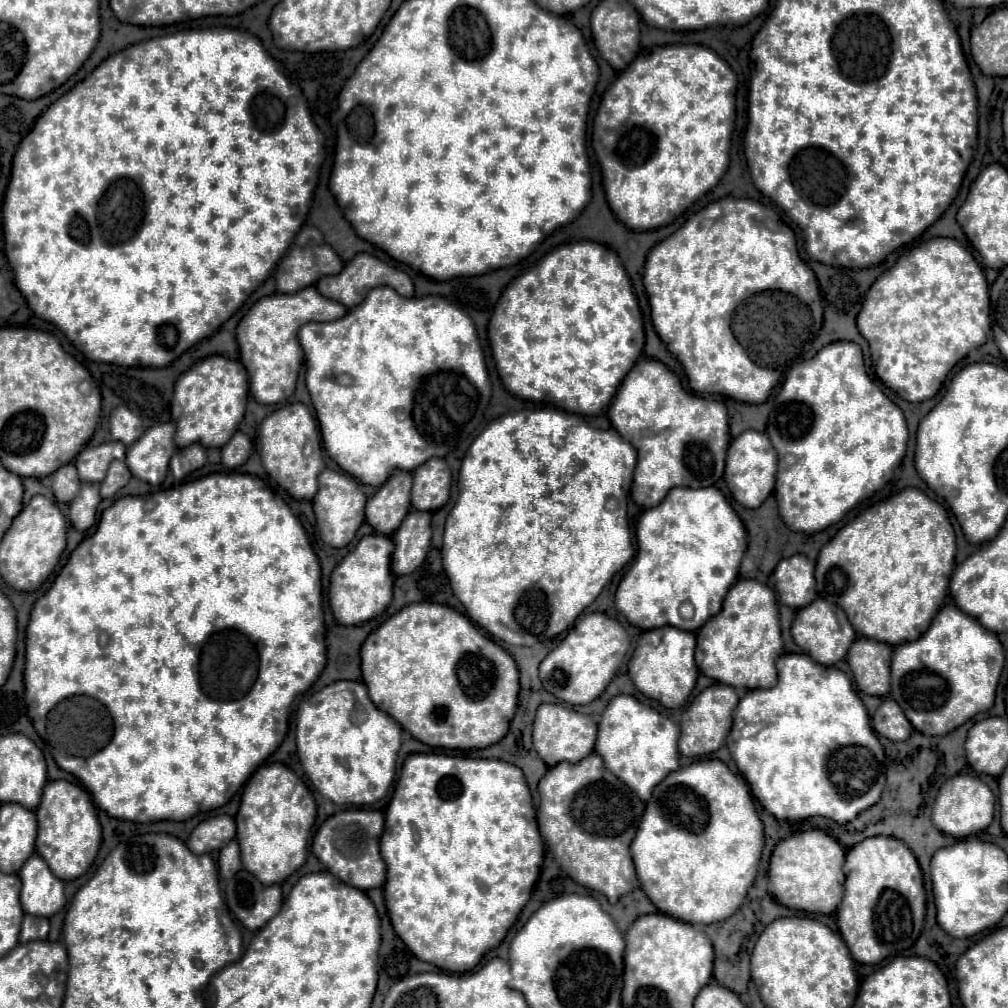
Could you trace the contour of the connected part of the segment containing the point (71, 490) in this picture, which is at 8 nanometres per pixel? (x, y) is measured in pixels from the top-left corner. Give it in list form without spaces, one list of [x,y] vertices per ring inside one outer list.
[[[73,463],[57,469],[51,475],[51,479],[53,479],[53,493],[59,503],[71,503],[71,499],[75,499],[75,495],[79,493],[81,481],[77,477],[77,469]]]

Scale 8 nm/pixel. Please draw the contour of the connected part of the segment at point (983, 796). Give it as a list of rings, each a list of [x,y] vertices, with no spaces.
[[[955,775],[943,783],[935,805],[933,805],[933,825],[955,839],[971,837],[983,829],[987,829],[995,815],[995,795],[991,789],[977,777],[971,775]]]

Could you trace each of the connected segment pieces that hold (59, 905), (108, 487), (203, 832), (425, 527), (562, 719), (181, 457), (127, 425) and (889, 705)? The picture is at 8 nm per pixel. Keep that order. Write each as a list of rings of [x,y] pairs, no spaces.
[[[35,853],[33,857],[29,857],[29,861],[19,871],[19,879],[23,883],[21,905],[25,913],[51,917],[63,909],[63,881],[51,873],[49,865],[45,865],[45,859],[41,855]]]
[[[113,461],[107,471],[107,477],[101,483],[101,497],[113,497],[121,487],[127,485],[129,479],[131,479],[131,473],[125,461]]]
[[[217,815],[199,823],[193,829],[187,845],[193,853],[211,853],[225,847],[235,837],[235,833],[235,819],[229,815]]]
[[[411,511],[395,531],[395,551],[391,569],[395,575],[413,573],[427,557],[431,545],[431,513]]]
[[[543,703],[537,709],[533,723],[533,747],[549,767],[561,761],[569,761],[569,763],[581,761],[581,757],[593,753],[595,737],[597,737],[597,723],[585,713],[577,713],[557,703]]]
[[[189,445],[179,449],[170,461],[170,471],[174,478],[183,480],[191,471],[201,469],[205,465],[205,449],[201,445]]]
[[[117,407],[111,417],[109,417],[109,427],[111,427],[111,437],[115,441],[121,441],[123,445],[131,445],[143,435],[143,423],[141,419],[129,411],[127,407]]]
[[[889,697],[883,699],[883,703],[875,711],[871,723],[879,735],[883,735],[891,741],[905,741],[913,731],[913,725],[909,725],[909,719],[901,711],[901,707]]]

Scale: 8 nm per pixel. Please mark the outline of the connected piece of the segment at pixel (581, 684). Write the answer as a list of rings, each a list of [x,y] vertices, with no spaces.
[[[585,613],[575,621],[567,637],[541,661],[539,665],[541,683],[551,695],[571,705],[591,703],[609,685],[627,649],[629,649],[629,635],[619,621],[607,617],[605,613]]]

